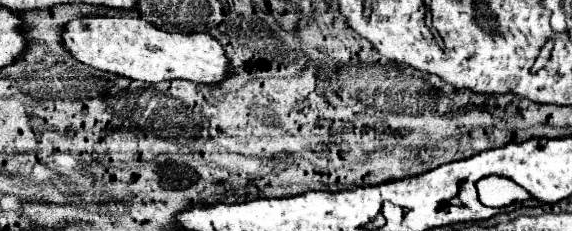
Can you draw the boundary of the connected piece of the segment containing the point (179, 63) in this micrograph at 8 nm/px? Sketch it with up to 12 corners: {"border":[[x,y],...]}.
{"border":[[84,16],[60,46],[76,62],[142,82],[226,78],[210,34],[136,16]]}

